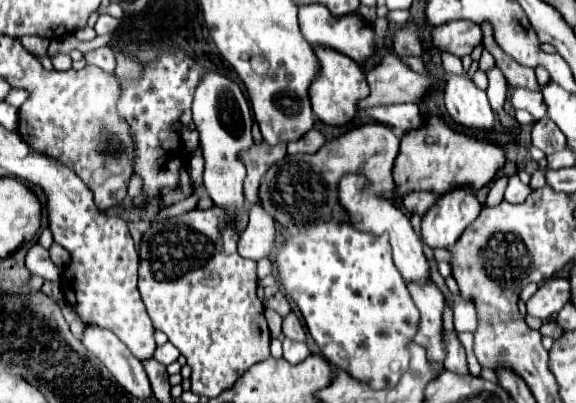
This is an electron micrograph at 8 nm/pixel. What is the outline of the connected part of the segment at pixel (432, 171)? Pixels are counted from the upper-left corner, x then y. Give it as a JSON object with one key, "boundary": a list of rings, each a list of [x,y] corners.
{"boundary":[[[432,118],[422,130],[410,132],[400,142],[400,152],[394,162],[394,192],[404,196],[416,190],[428,190],[436,194],[446,194],[452,188],[472,186],[472,190],[480,190],[486,186],[496,170],[504,164],[504,150],[498,144],[492,144],[482,138],[466,136],[450,126],[446,126],[440,118]]]}

